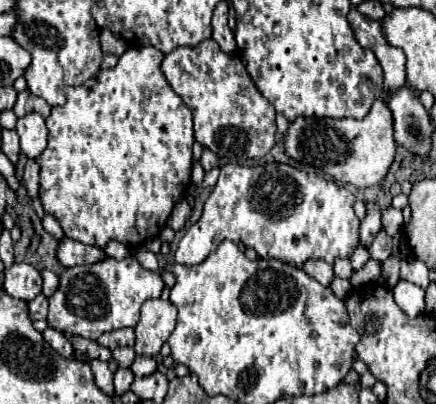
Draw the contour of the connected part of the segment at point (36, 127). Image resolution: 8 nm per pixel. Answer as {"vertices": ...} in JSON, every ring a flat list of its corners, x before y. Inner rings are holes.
{"vertices":[[28,113,20,117,16,133,20,135,20,151,28,159,36,159,48,145,48,129,40,113]]}

